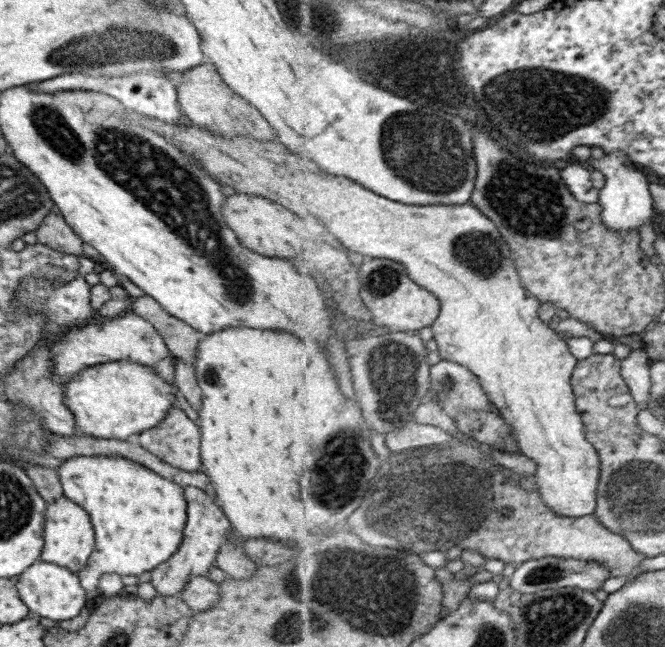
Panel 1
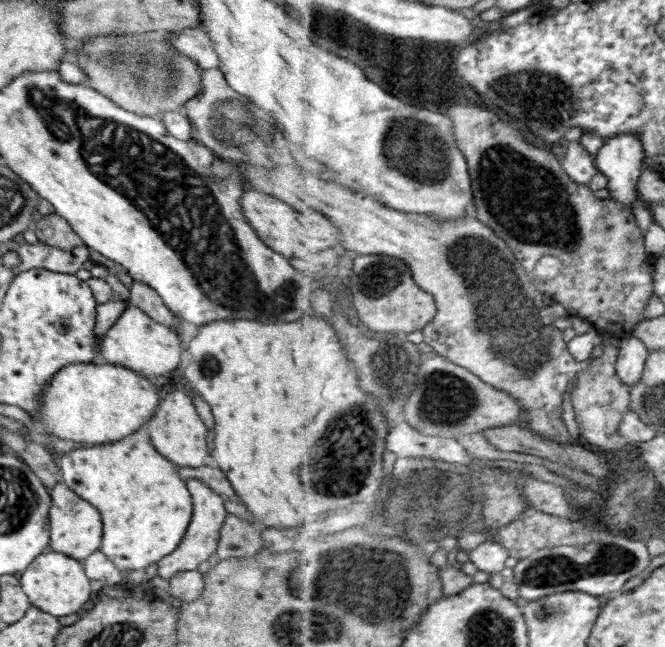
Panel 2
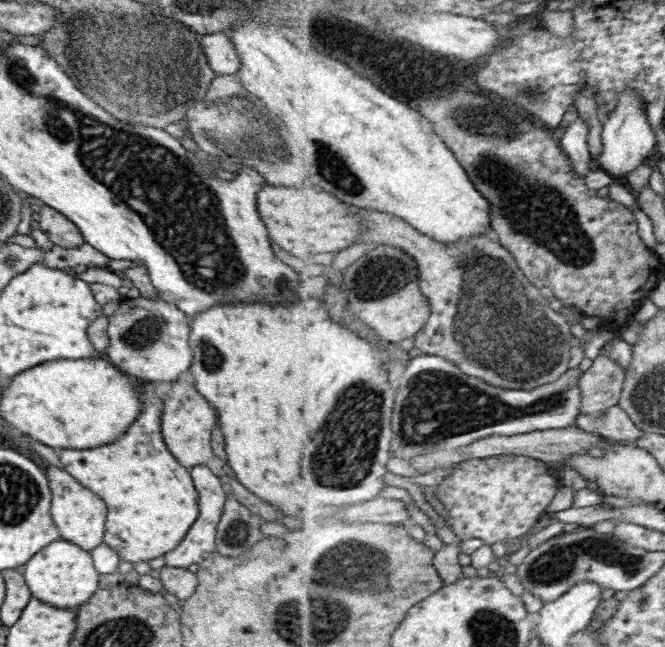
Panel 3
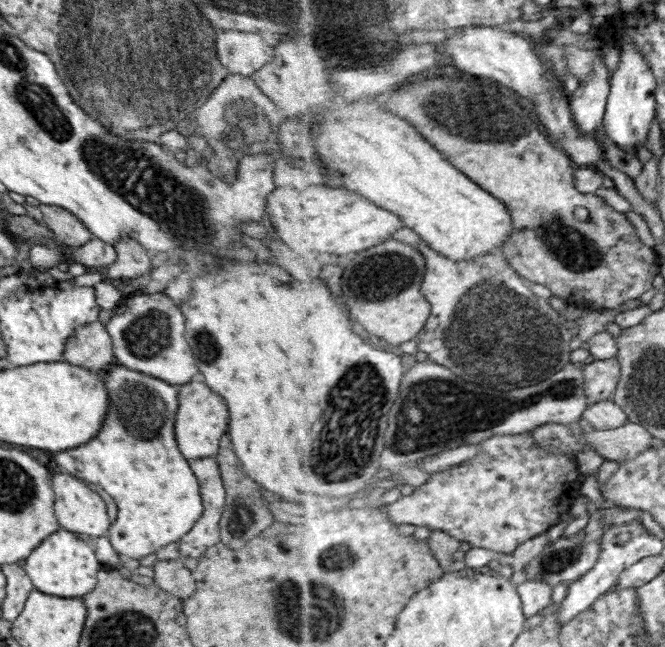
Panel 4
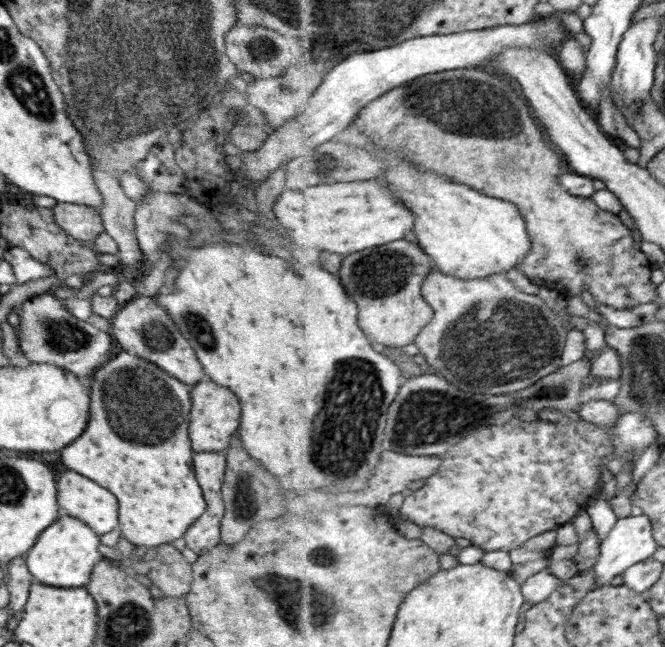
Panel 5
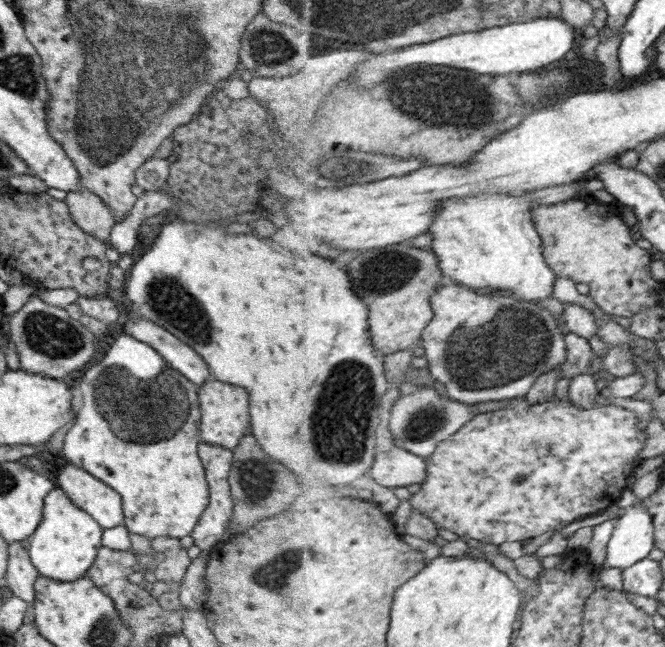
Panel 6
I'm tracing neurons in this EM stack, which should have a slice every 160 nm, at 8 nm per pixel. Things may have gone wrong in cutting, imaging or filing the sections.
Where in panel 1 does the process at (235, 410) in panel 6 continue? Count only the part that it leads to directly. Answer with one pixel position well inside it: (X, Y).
(177, 439)

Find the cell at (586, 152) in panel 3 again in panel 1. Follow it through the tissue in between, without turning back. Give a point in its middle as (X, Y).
(582, 181)

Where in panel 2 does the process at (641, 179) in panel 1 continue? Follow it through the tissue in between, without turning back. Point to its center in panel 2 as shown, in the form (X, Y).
(623, 159)

